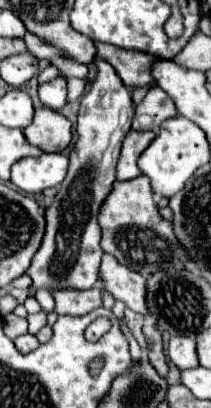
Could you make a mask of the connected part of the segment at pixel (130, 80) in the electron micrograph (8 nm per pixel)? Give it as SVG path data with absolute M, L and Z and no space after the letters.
M97 44L97 56L107 60L123 80L127 88L139 88L139 86L155 86L155 78L151 74L153 64L161 58L153 54L141 54L135 50L121 50L109 44Z

